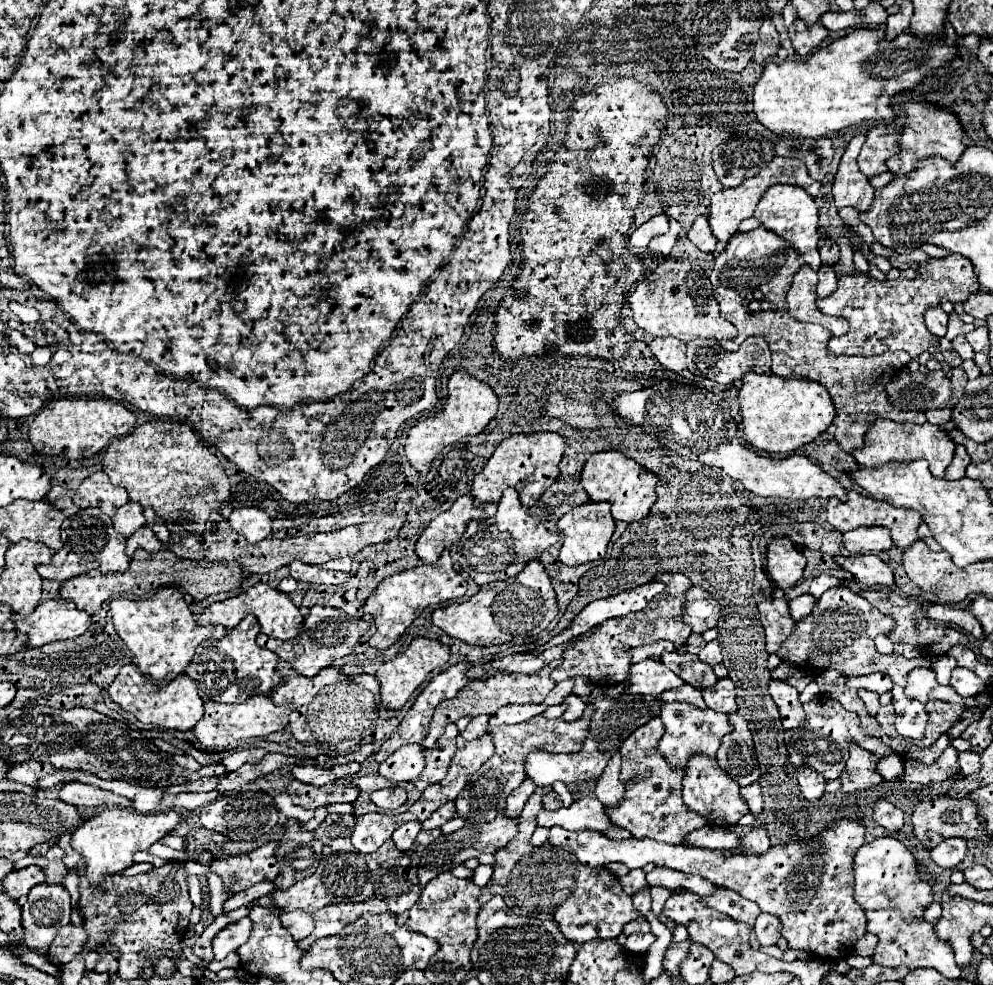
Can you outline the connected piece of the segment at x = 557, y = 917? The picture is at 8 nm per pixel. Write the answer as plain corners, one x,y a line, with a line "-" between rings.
534,793
526,801
518,835
512,843
494,853
494,875
488,883
490,893
500,895
516,915
554,919
570,941
583,944
592,939
616,939
622,933
622,927
632,919
638,919
640,913
632,907
632,901
624,893
618,877
614,877
606,867
590,869
584,867
570,851
550,843
540,847
530,843
542,797
542,793

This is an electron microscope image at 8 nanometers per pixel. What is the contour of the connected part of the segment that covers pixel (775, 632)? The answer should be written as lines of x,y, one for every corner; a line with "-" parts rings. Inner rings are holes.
770,599
758,603
760,621
766,631
766,653
776,653
782,641
790,635
794,619
788,611
786,599

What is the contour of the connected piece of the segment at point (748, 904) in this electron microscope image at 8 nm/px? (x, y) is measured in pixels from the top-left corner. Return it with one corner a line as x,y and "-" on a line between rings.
718,889
714,895
710,897
702,897
700,899
704,905
710,905
712,909
726,913
728,917
732,917
734,921
744,921
750,927
754,925
756,917
760,915
760,907
736,893
732,893
730,889

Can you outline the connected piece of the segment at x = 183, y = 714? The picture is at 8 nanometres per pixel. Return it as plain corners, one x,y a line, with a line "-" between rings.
128,663
120,669
120,673
112,681
108,693
110,693
114,703
118,703
124,711
132,713
138,721
158,725
158,727
166,727
166,729
190,731
196,725
196,721
200,721
200,715
204,715
204,707
202,707
204,701
198,697
196,683
192,679
188,679
188,675
184,675
184,673
178,675
168,685
158,687
158,685
152,685
138,671
138,667
134,663

